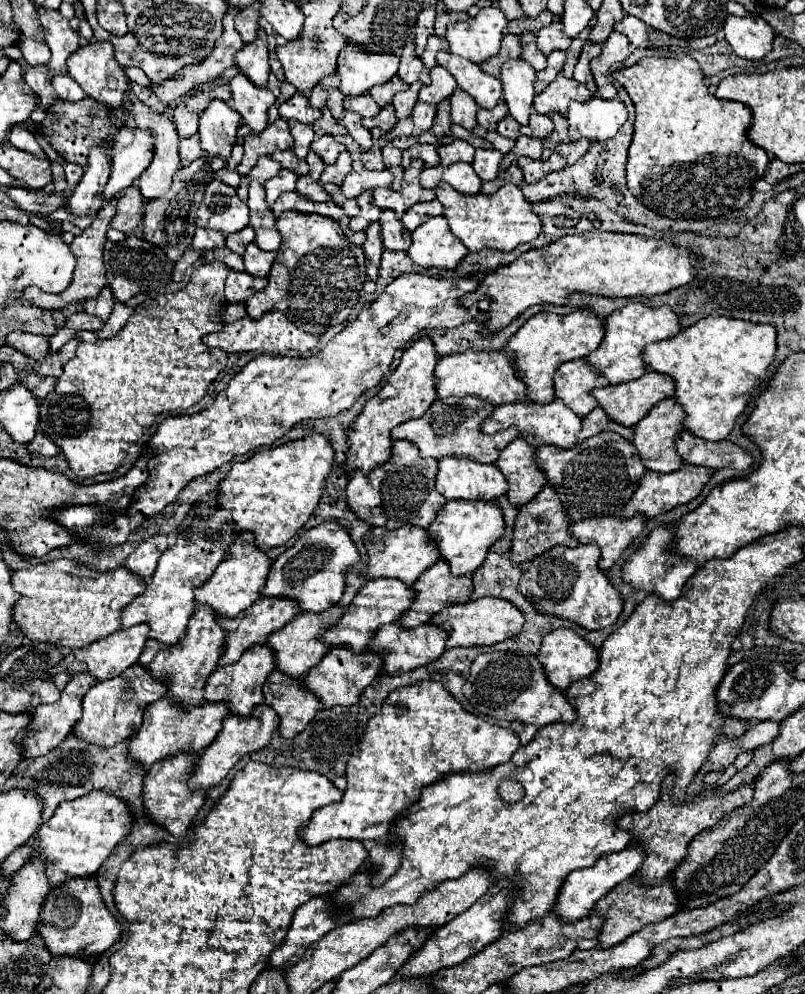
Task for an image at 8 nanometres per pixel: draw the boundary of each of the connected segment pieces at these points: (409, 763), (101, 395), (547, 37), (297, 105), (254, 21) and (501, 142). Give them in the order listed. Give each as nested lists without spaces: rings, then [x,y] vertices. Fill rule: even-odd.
[[[424,680],[412,686],[398,688],[384,700],[382,708],[374,714],[374,718],[370,718],[364,736],[358,742],[358,750],[348,758],[346,766],[348,786],[344,790],[342,800],[318,808],[312,814],[310,824],[304,826],[298,834],[302,842],[308,846],[318,846],[334,838],[360,840],[360,842],[386,838],[394,826],[394,818],[420,798],[420,790],[424,786],[434,784],[454,772],[482,772],[500,766],[508,762],[518,748],[520,740],[512,730],[488,724],[486,720],[468,714],[454,698],[450,698],[448,690],[438,682]]]
[[[222,262],[202,264],[192,272],[184,290],[136,306],[134,316],[130,316],[128,324],[114,338],[96,340],[94,344],[82,342],[76,348],[76,356],[64,364],[64,372],[60,374],[54,392],[40,402],[38,430],[60,448],[70,470],[78,478],[114,472],[126,458],[128,448],[144,436],[158,414],[190,408],[204,398],[208,386],[224,370],[228,360],[226,352],[202,344],[204,334],[218,332],[224,326],[226,298],[222,290],[228,272],[230,268]]]
[[[556,20],[552,22],[550,26],[544,26],[538,34],[536,34],[536,44],[538,44],[538,50],[542,54],[550,54],[554,50],[568,50],[570,48],[570,38],[562,32],[562,24]]]
[[[294,94],[290,100],[282,102],[280,108],[278,108],[278,114],[280,118],[284,120],[298,120],[302,124],[312,124],[320,118],[320,110],[312,108],[310,102],[302,96],[302,94]]]
[[[254,2],[252,6],[246,6],[236,16],[236,30],[244,38],[244,42],[252,42],[256,38],[258,30],[258,18],[260,18],[260,2]]]
[[[482,128],[480,138],[486,138],[488,142],[492,142],[492,146],[494,146],[498,152],[502,152],[502,154],[508,154],[508,152],[514,148],[514,140],[502,138],[498,132],[486,132],[486,130]]]

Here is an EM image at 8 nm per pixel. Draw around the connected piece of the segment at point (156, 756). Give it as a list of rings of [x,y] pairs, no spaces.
[[[160,698],[158,702],[152,702],[144,712],[144,724],[138,730],[138,734],[130,740],[128,746],[128,760],[134,764],[142,764],[144,768],[152,766],[154,762],[166,760],[178,752],[202,752],[216,734],[222,728],[222,720],[228,716],[226,704],[204,704],[202,708],[192,710],[180,710],[176,704],[172,704],[170,698]]]

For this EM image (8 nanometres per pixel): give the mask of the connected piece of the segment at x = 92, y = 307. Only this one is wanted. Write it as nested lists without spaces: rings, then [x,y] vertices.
[[[104,288],[98,294],[98,298],[86,300],[82,306],[84,306],[84,312],[88,312],[92,316],[98,316],[102,322],[106,322],[110,312],[112,312],[112,306],[114,306],[114,296],[112,296],[112,292],[108,288]]]

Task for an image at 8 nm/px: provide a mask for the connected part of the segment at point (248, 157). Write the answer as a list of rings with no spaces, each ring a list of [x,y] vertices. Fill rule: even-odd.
[[[250,134],[250,136],[246,136],[244,138],[244,160],[238,164],[238,168],[236,168],[236,172],[240,174],[240,176],[244,176],[244,174],[248,174],[250,172],[250,168],[254,166],[254,162],[262,156],[262,154],[272,154],[276,148],[274,146],[268,146],[268,144],[264,144],[258,136],[254,136],[254,134]]]

